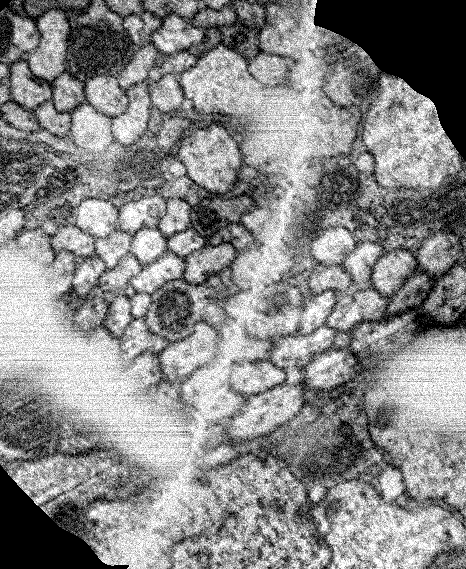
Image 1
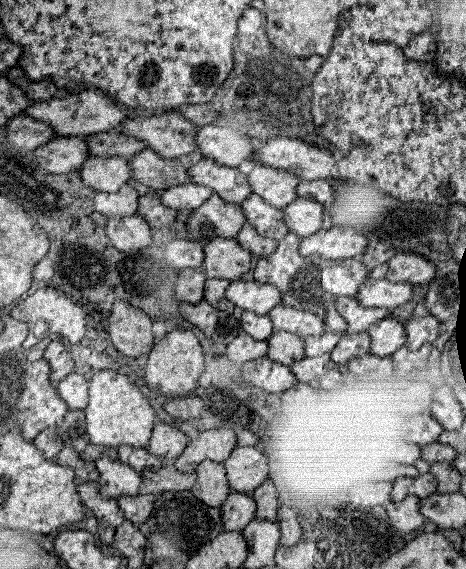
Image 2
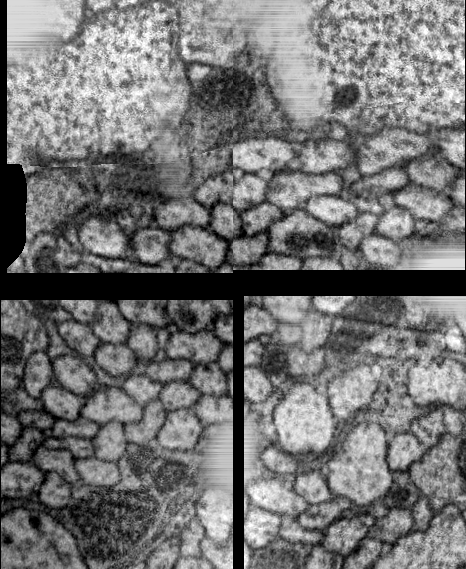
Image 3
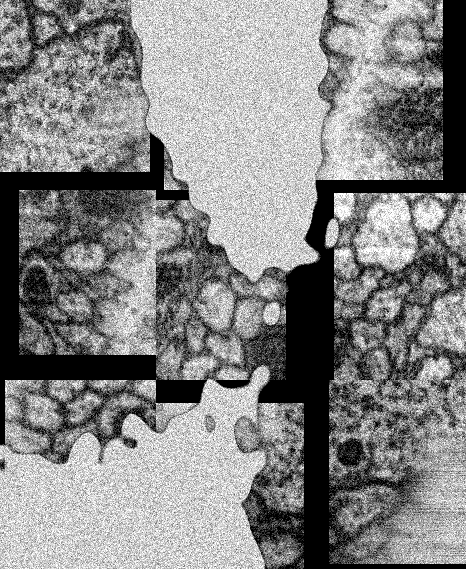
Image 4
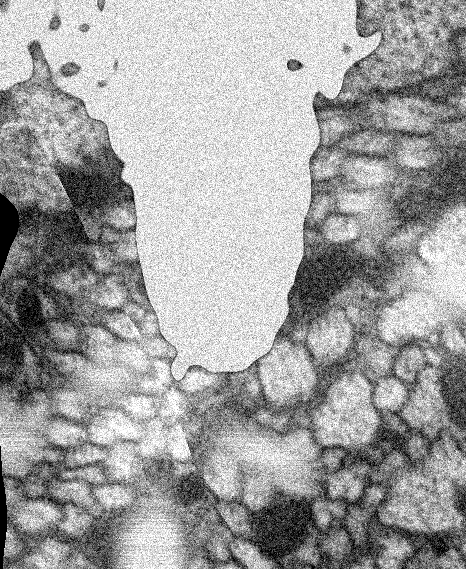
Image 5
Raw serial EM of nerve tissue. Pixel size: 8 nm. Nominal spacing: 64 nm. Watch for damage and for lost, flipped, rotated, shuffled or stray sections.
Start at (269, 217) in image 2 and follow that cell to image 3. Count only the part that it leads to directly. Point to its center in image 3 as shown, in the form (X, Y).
(259, 217)

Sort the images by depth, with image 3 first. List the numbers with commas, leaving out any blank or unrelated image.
3, 4, 5, 1, 2

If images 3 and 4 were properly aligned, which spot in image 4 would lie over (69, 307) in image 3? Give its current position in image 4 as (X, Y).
(73, 311)

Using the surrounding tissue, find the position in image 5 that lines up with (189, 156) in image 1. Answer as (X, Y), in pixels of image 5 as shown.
(270, 383)

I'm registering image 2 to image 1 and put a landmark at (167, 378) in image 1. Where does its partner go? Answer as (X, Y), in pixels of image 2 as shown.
(354, 273)

